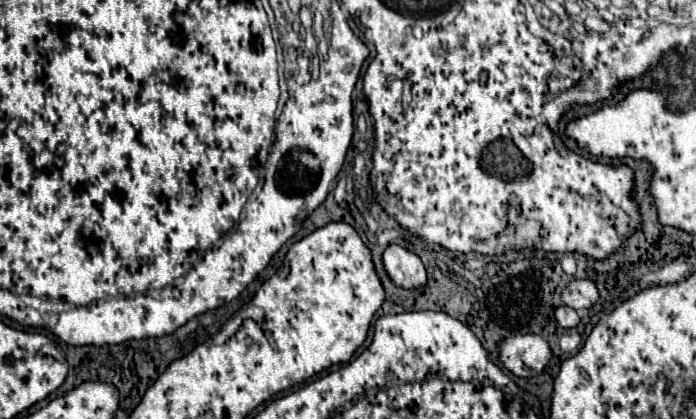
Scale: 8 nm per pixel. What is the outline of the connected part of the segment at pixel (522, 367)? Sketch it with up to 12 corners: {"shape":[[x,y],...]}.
{"shape":[[539,334],[501,342],[503,364],[521,378],[539,376],[551,346]]}

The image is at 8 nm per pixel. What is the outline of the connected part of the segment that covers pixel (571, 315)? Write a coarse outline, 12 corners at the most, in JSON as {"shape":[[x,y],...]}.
{"shape":[[561,306],[555,318],[561,328],[575,328],[579,316],[573,308]]}

